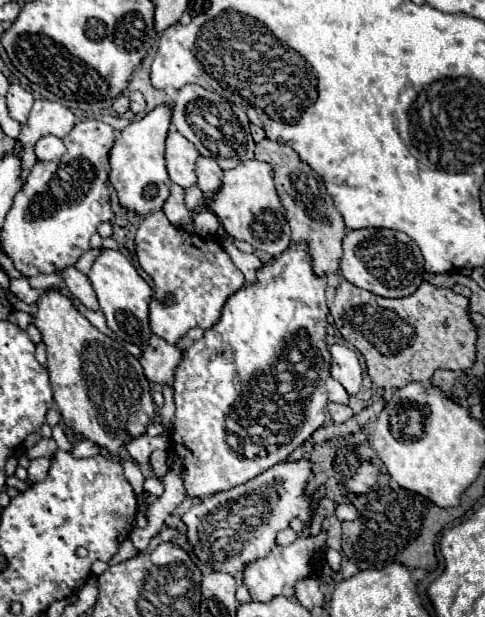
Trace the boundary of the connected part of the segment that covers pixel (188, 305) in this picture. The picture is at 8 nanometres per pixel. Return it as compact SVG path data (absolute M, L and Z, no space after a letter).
M162 211L144 217L136 233L136 255L140 267L154 279L150 329L172 345L192 327L212 327L220 317L224 301L246 283L242 271L236 269L218 241L208 239L206 249L190 245L190 235L174 227Z

